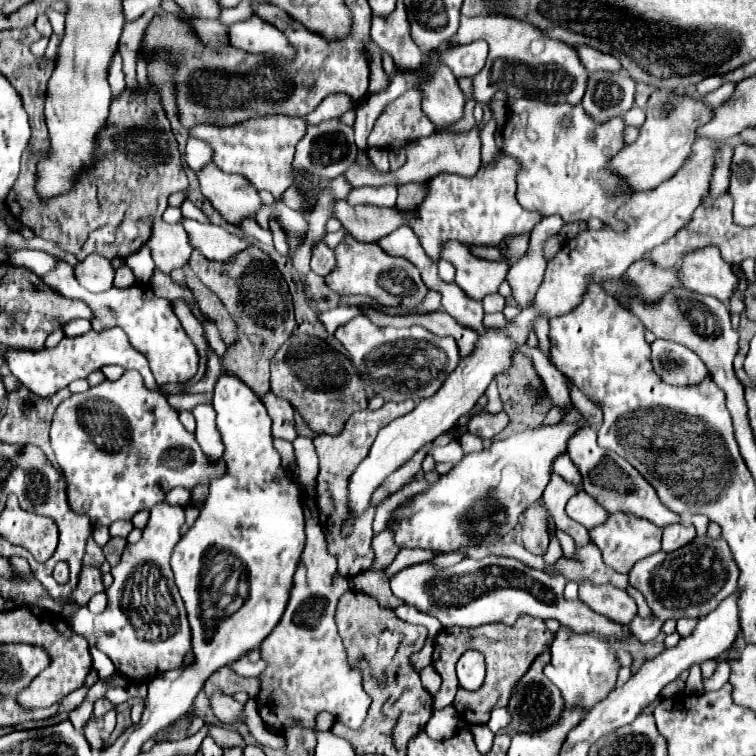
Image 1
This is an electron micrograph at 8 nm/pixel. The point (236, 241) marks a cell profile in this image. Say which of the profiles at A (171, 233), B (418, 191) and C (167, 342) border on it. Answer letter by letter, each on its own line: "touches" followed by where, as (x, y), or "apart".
A: touches (187, 234)
B: apart
C: apart

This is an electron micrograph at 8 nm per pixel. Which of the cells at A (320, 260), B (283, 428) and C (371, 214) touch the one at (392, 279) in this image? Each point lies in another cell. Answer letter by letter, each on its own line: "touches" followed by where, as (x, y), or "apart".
A: touches (334, 264)
B: apart
C: touches (360, 240)

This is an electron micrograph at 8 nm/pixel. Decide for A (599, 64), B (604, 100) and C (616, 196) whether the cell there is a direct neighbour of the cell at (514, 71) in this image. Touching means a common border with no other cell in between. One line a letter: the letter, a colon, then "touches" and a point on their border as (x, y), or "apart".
A: touches (581, 60)
B: touches (585, 89)
C: touches (544, 102)

